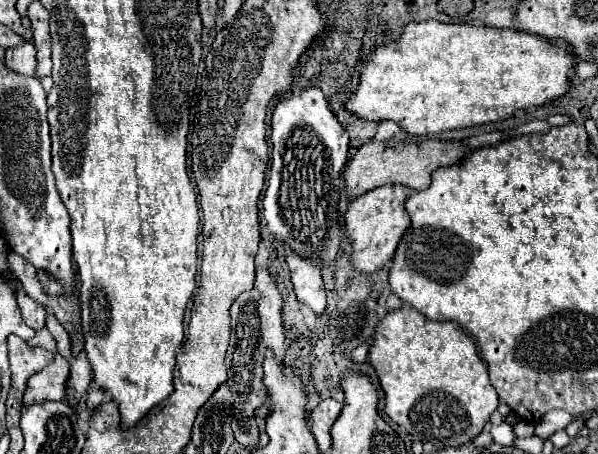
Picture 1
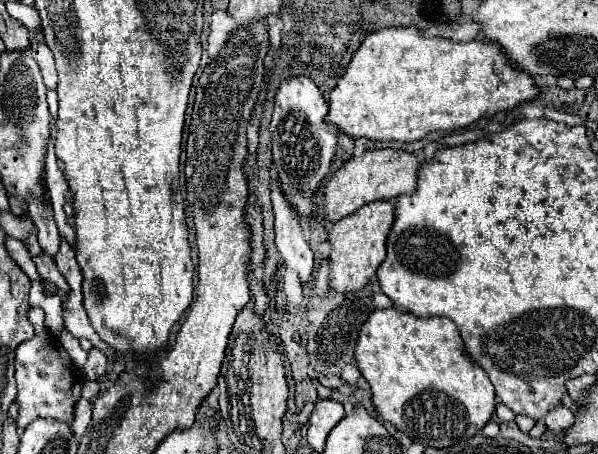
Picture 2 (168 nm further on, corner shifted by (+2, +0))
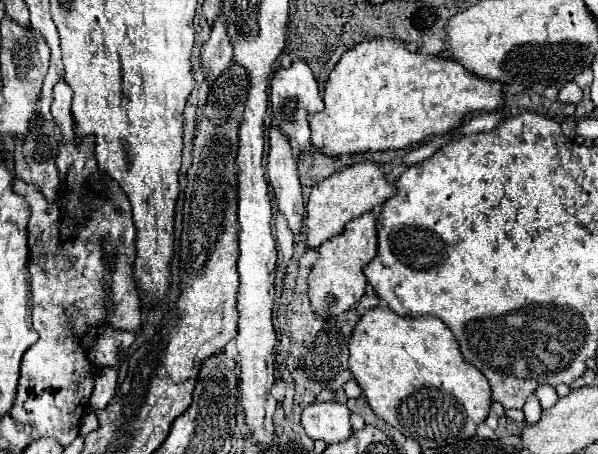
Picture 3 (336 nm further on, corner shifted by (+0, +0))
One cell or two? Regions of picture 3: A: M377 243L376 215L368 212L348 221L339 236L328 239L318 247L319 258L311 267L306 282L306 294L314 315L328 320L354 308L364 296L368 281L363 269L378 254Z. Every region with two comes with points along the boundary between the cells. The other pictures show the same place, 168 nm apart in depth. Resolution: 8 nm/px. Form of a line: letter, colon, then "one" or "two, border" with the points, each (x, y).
A: one

